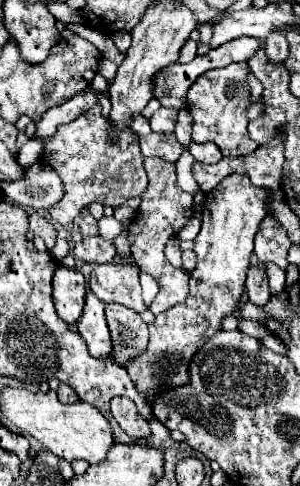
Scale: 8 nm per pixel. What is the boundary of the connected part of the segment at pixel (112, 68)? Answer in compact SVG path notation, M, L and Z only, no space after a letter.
M102 59L99 64L99 73L111 82L116 75L118 66L108 59Z

